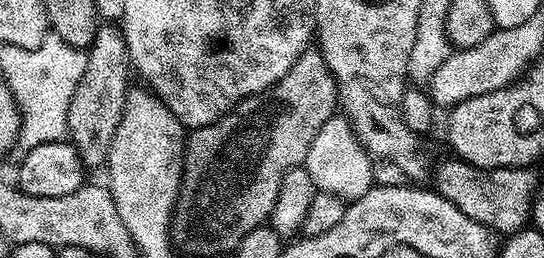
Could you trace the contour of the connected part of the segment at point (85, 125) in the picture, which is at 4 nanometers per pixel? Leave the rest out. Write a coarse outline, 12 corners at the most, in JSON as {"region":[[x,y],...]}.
{"region":[[101,25],[70,101],[84,166],[106,164],[131,69],[122,30]]}

